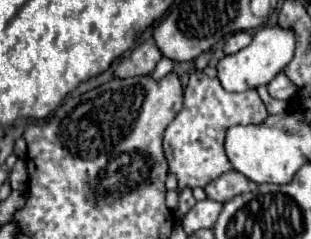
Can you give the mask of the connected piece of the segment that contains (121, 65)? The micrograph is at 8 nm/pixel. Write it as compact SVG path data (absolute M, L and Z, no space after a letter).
M146 41L132 49L130 53L124 55L124 59L118 61L114 69L116 79L128 79L128 77L140 77L140 75L150 75L156 67L156 63L162 59L156 43Z

